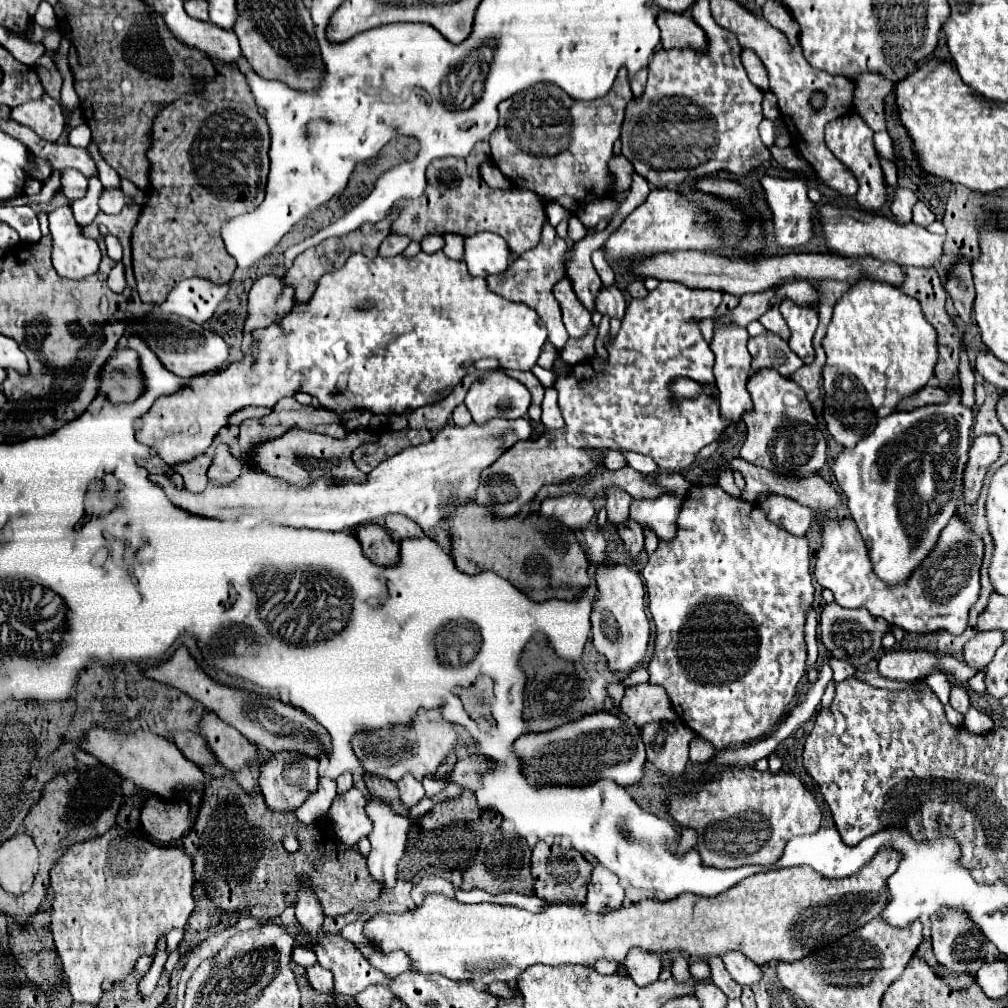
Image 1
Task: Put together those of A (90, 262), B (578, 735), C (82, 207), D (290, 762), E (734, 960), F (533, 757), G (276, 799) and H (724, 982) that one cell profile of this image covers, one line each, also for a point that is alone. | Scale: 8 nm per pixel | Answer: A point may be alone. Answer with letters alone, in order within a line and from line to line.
A
B F
C
D G
E
H

